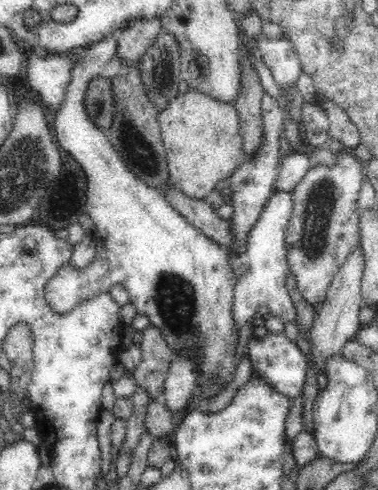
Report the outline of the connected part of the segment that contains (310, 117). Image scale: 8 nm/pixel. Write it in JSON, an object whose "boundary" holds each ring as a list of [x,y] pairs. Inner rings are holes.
{"boundary":[[[303,102],[301,108],[302,136],[304,142],[310,147],[325,147],[333,153],[341,149],[339,142],[329,136],[329,120],[316,104]]]}

